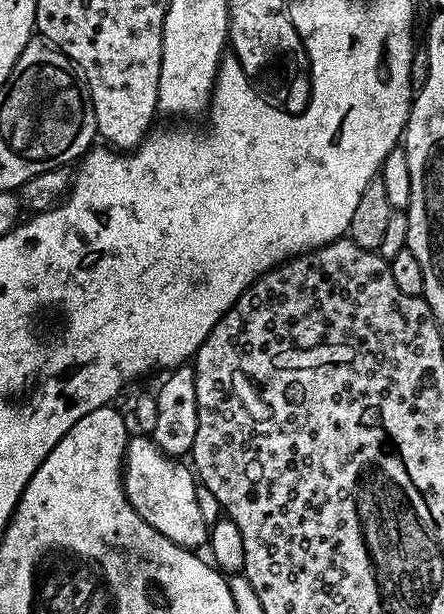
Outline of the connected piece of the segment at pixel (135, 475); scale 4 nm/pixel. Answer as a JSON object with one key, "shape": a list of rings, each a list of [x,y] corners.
{"shape":[[[149,436],[132,437],[127,443],[127,456],[123,463],[123,487],[129,504],[161,536],[169,536],[173,544],[198,551],[209,542],[209,522],[201,516],[195,487],[197,479],[186,461],[170,458]]]}

